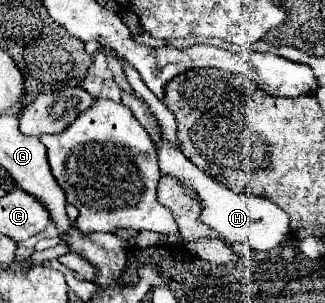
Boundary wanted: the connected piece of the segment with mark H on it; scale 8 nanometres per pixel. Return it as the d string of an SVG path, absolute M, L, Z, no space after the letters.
M162 136L156 140L156 150L158 150L158 162L162 174L174 174L178 180L182 180L184 184L196 190L200 202L204 204L202 220L208 226L212 226L220 234L220 238L228 242L246 242L257 251L270 251L290 237L290 218L274 202L258 196L234 194L232 190L216 184L210 176L200 174L198 168L190 164L190 160L184 154L180 154L180 150L176 150L174 144L166 142Z

